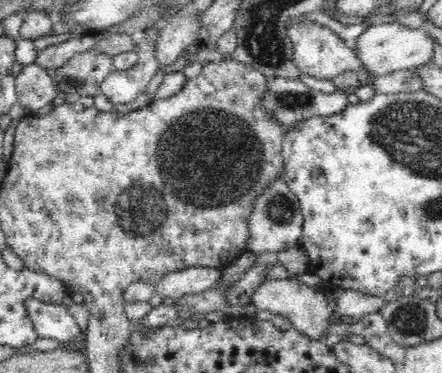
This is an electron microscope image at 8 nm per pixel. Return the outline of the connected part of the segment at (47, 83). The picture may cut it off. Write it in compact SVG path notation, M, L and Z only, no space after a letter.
M37 63L23 64L21 73L16 78L18 102L24 108L26 116L34 115L37 110L47 106L60 94L56 90L53 75Z

